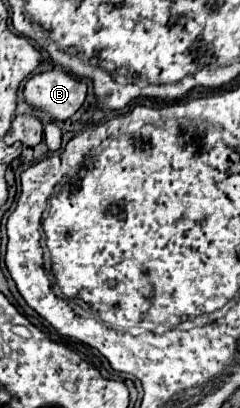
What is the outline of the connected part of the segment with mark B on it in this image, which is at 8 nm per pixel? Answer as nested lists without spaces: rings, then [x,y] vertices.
[[[60,67],[34,75],[26,87],[24,97],[34,111],[44,111],[58,121],[70,119],[86,99],[86,83],[74,79]]]

